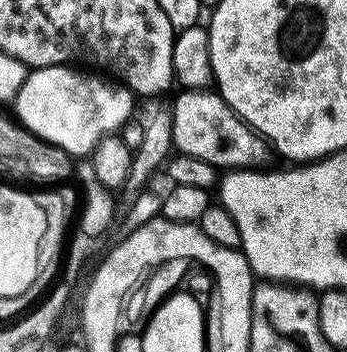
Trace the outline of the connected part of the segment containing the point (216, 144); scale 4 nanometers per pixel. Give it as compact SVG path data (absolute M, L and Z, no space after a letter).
M182 89L179 94L179 97L174 101L174 107L169 110L172 119L173 148L177 150L177 152L183 153L184 155L192 155L196 159L204 159L204 163L212 163L222 171L233 171L235 169L244 169L247 167L258 167L265 162L262 160L266 157L266 149L268 153L267 142L263 140L263 138L259 137L258 134L255 133L254 130L251 129L250 126L238 116L238 114L232 111L232 107L219 95L219 93L216 91L207 91L206 89Z

